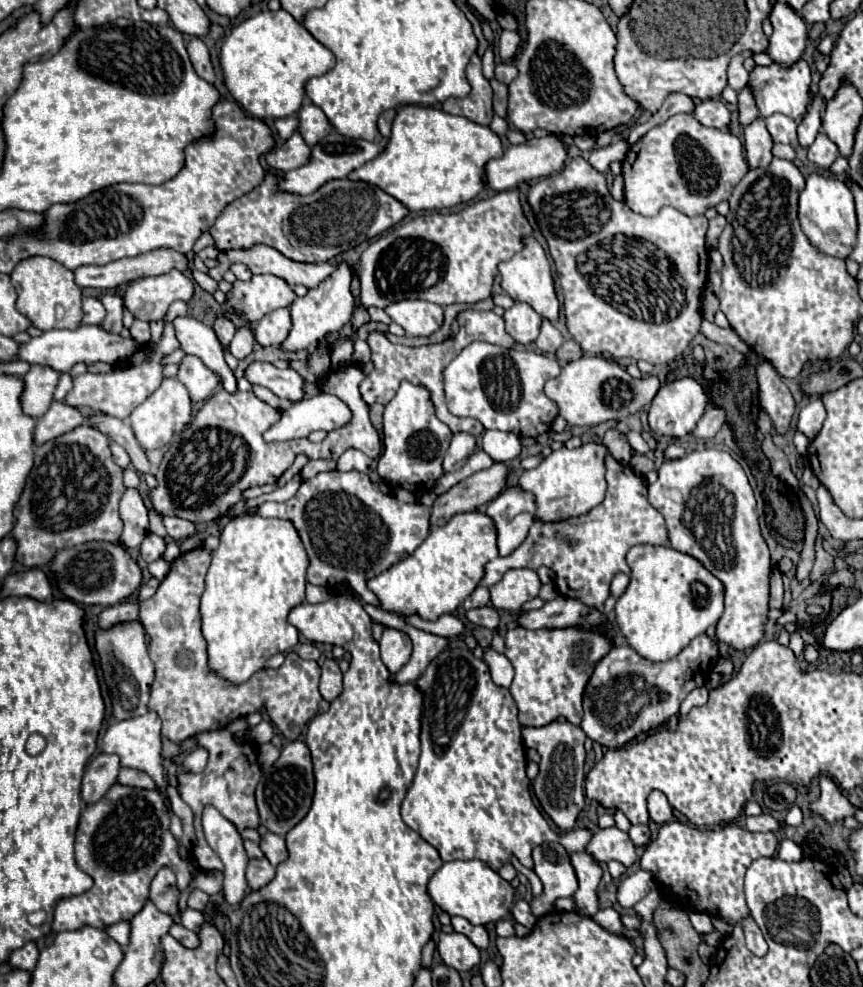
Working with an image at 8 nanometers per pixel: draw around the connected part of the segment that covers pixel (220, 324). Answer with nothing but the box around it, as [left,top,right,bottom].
[214,317,236,351]

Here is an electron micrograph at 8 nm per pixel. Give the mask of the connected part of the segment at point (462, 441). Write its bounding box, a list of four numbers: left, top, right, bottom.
[444,431,476,473]

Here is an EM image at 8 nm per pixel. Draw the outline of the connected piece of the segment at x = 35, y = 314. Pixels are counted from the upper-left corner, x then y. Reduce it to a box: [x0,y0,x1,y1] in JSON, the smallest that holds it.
[12,257,82,331]

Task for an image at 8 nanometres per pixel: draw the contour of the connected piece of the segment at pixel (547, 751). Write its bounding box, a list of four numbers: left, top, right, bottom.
[522,723,586,831]

